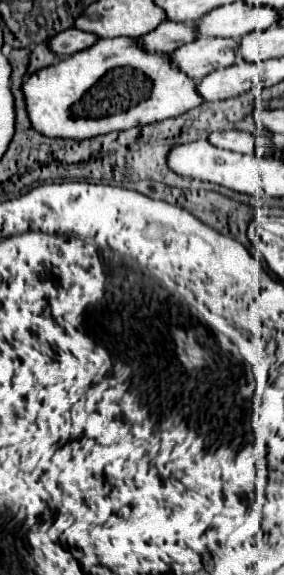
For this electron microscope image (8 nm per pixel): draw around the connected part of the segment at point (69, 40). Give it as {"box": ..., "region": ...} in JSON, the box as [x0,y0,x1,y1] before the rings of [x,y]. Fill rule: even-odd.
{"box":[50,28,98,56],"region":[[[70,28],[66,32],[56,34],[50,40],[50,48],[58,56],[72,56],[74,52],[90,48],[96,40],[98,40],[96,34],[90,34],[90,32],[84,32],[84,30],[78,30],[78,28]]]}

